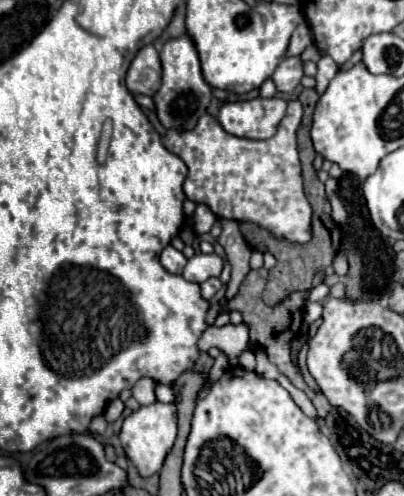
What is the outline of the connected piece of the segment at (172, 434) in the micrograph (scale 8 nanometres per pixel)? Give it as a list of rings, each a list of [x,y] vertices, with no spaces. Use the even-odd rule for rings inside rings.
[[[162,402],[140,406],[130,416],[124,418],[122,430],[120,430],[120,442],[124,452],[134,462],[140,476],[144,478],[156,474],[162,468],[166,454],[172,450],[174,438],[176,438],[176,406],[162,404]]]

